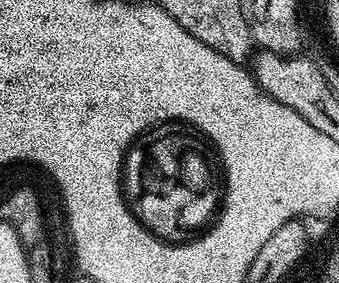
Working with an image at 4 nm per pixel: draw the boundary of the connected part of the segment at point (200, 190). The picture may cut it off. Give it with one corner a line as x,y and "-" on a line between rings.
165,123
147,130
129,146
122,173
122,183
130,189
130,201
136,203
138,215
171,215
192,205
192,225
186,221
170,233
160,231
160,236
168,235
168,243
209,237
219,221
224,221
220,206
224,204
226,191
232,190
232,185
226,184
224,149
215,146
215,138
205,136
200,125

